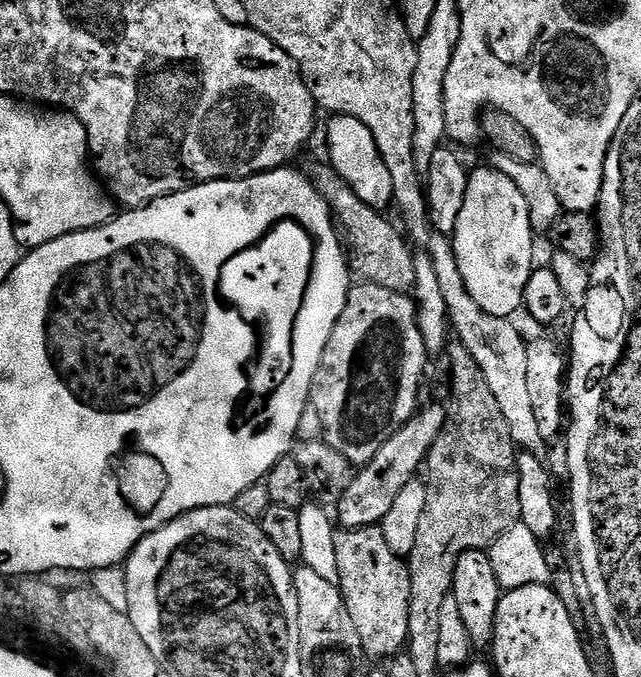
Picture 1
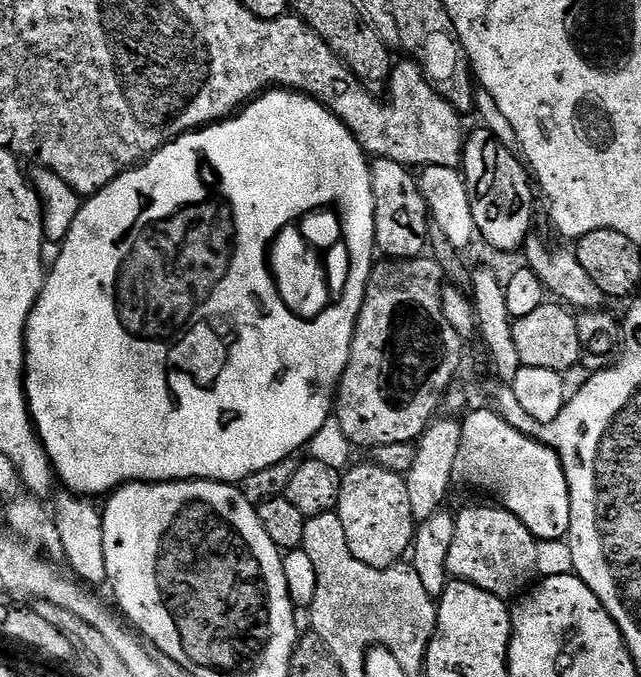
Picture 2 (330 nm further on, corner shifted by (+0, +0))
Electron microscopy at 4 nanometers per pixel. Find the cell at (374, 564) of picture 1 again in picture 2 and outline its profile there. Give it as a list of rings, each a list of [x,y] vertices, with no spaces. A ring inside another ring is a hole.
[[[374,462],[358,464],[349,467],[343,473],[340,497],[334,511],[336,517],[342,522],[342,531],[346,533],[346,546],[350,546],[350,554],[354,554],[358,562],[366,562],[366,566],[389,568],[401,563],[409,555],[412,542],[416,539],[418,522],[413,518],[410,510],[408,482],[401,473],[386,470]]]

